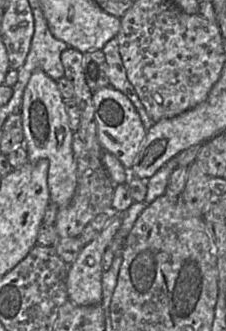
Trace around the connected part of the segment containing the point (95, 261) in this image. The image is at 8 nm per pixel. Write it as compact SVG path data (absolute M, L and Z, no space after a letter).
M111 211L110 219L92 242L82 248L67 274L68 299L87 306L102 302L102 260L115 234L121 227L122 214Z

